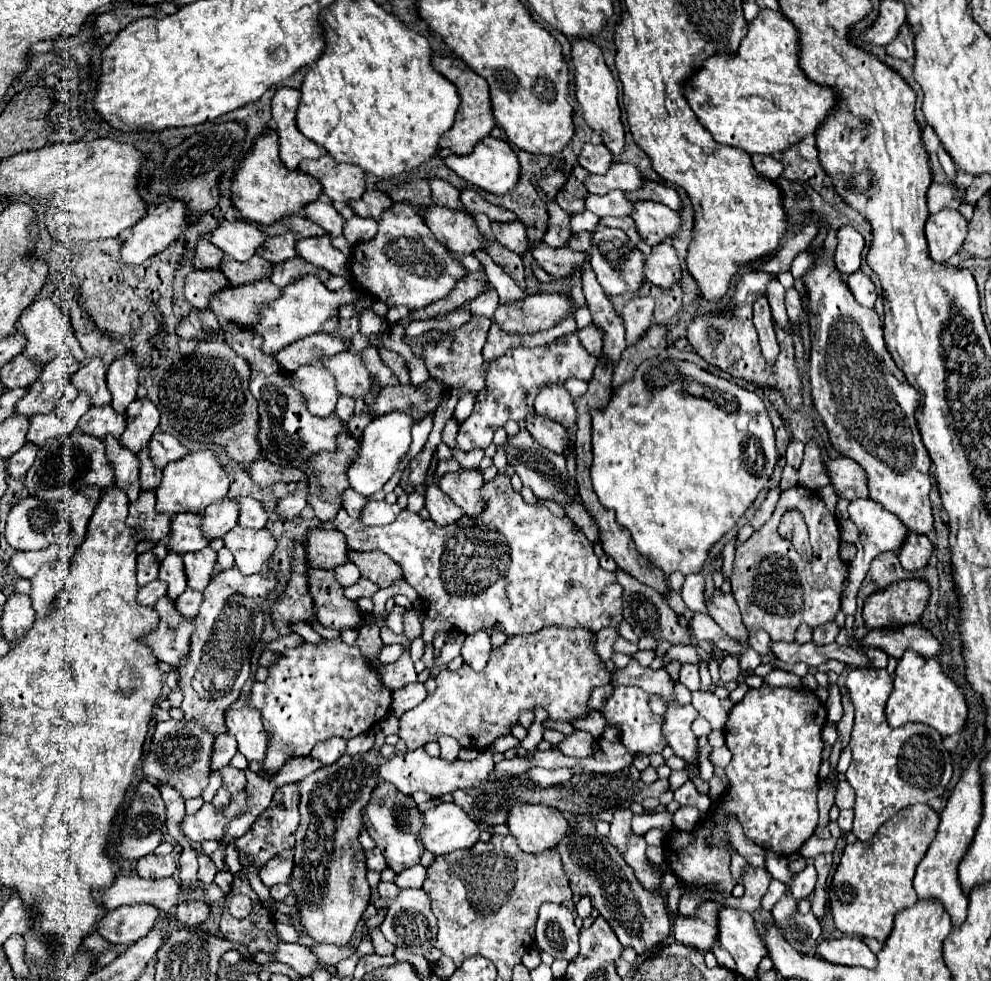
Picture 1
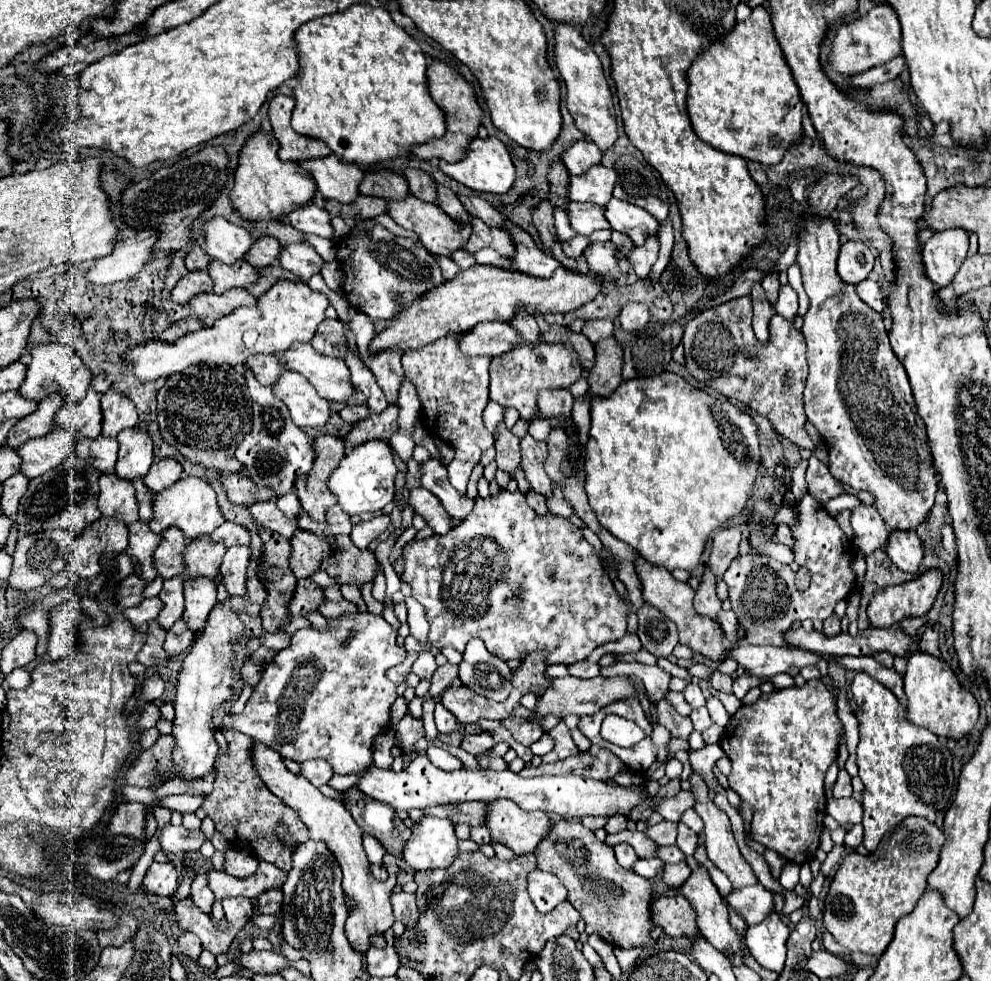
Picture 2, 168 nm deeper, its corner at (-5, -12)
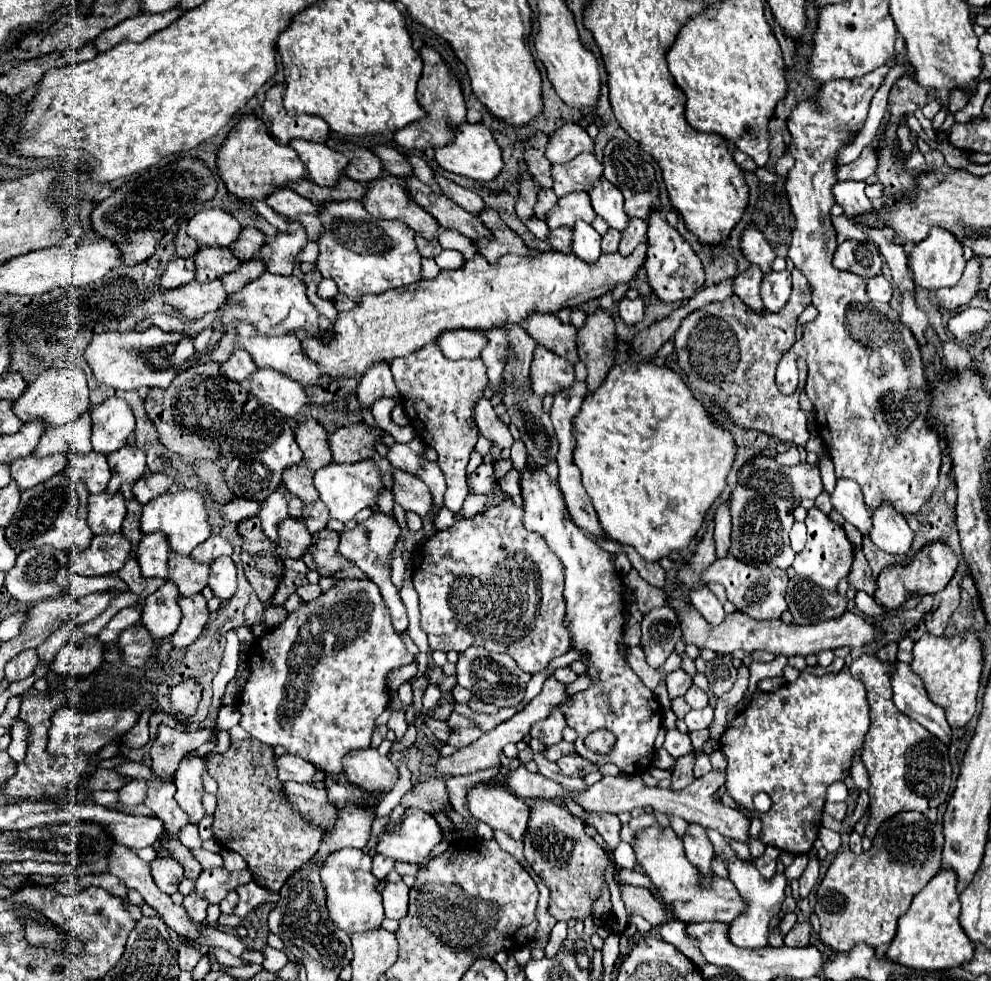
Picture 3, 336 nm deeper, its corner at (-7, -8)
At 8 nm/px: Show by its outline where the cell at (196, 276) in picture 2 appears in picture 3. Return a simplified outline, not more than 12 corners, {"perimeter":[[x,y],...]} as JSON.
{"perimeter":[[176,258],[160,278],[162,288],[174,290],[196,280],[194,260]]}

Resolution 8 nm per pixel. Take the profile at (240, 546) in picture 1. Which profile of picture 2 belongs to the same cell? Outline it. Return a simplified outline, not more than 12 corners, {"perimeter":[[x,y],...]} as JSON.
{"perimeter":[[248,546],[226,550],[220,576],[228,596],[244,596]]}

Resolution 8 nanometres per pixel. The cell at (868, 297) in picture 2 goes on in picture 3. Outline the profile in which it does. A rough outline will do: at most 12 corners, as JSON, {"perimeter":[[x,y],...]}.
{"perimeter":[[882,274],[868,280],[874,302],[890,302],[892,286]]}

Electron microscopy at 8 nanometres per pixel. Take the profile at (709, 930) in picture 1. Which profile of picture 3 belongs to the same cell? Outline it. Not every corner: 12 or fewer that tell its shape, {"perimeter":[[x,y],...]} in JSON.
{"perimeter":[[622,884],[628,914],[652,926],[666,922],[668,906],[648,888]]}

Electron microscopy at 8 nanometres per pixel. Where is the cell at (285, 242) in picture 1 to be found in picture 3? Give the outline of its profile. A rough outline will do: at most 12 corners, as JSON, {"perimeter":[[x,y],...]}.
{"perimeter":[[244,228],[232,252],[246,262],[256,256],[256,250],[266,242],[258,228]]}

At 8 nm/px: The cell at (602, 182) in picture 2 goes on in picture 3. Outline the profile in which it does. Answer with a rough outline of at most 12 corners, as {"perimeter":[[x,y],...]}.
{"perimeter":[[594,154],[552,164],[554,192],[588,192],[602,178]]}

